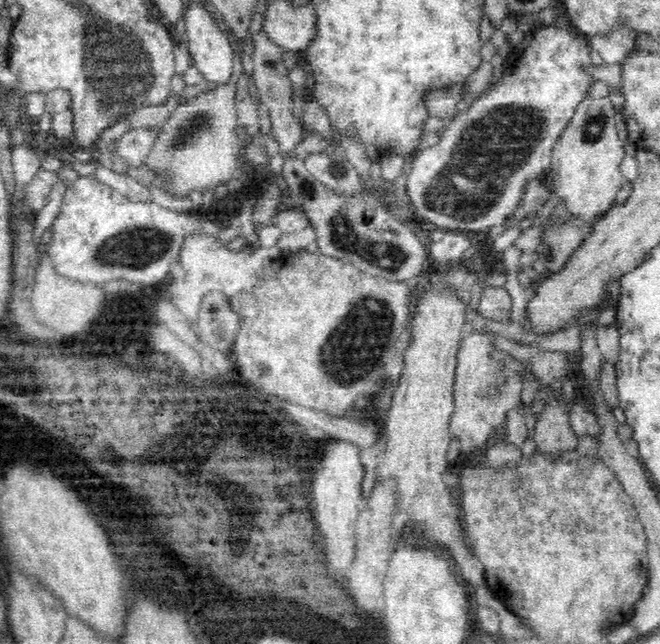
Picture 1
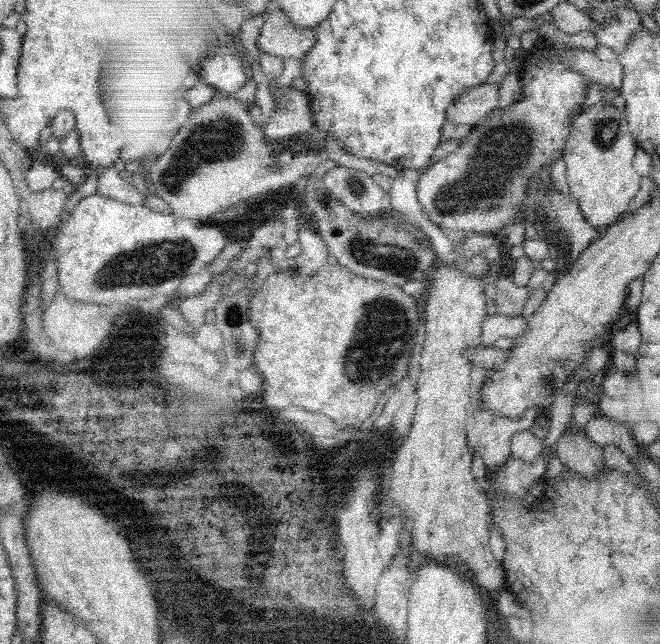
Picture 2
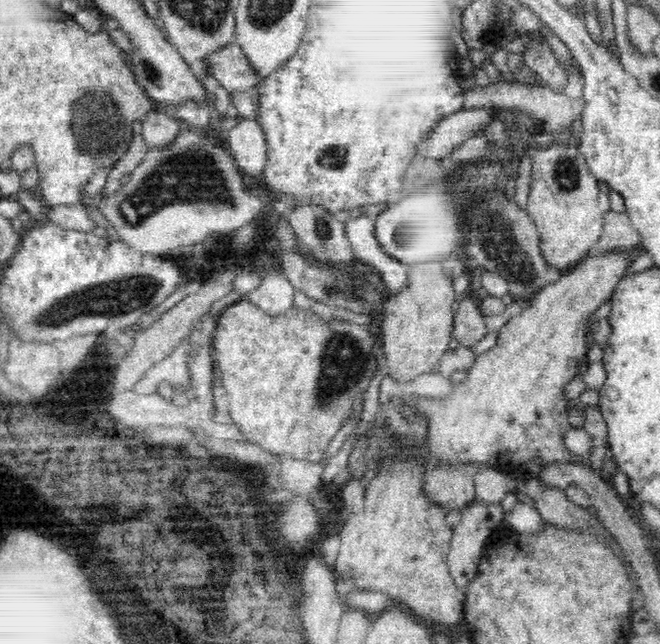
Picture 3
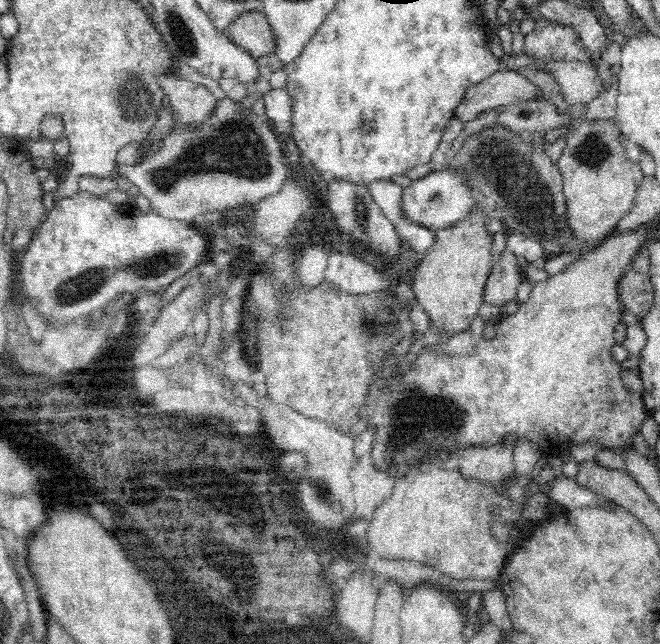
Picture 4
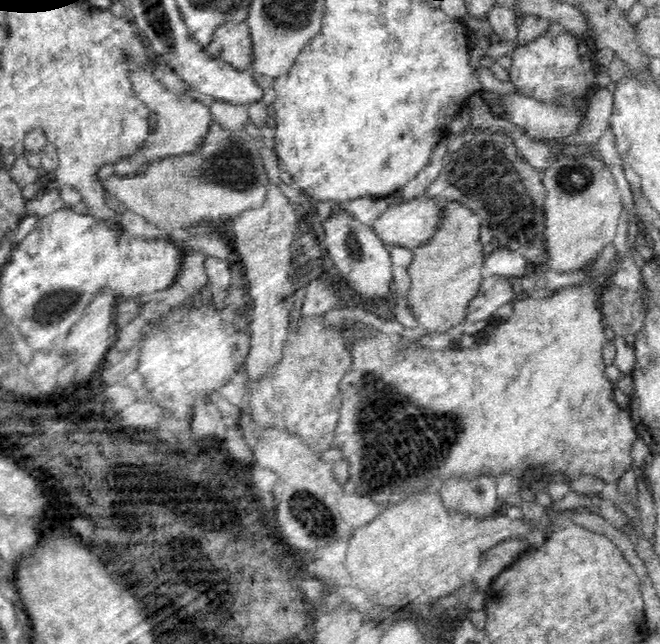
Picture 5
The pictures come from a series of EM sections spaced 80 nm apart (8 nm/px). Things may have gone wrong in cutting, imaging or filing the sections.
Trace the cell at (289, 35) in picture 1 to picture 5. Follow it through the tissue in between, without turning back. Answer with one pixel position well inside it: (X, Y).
(230, 42)

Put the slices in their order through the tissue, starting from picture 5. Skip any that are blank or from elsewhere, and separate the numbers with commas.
5, 4, 3, 2, 1

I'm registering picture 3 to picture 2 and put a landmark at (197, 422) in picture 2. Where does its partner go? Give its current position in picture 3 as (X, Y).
(160, 455)

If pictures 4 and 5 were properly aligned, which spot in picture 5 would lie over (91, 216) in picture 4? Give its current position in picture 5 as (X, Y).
(80, 229)

